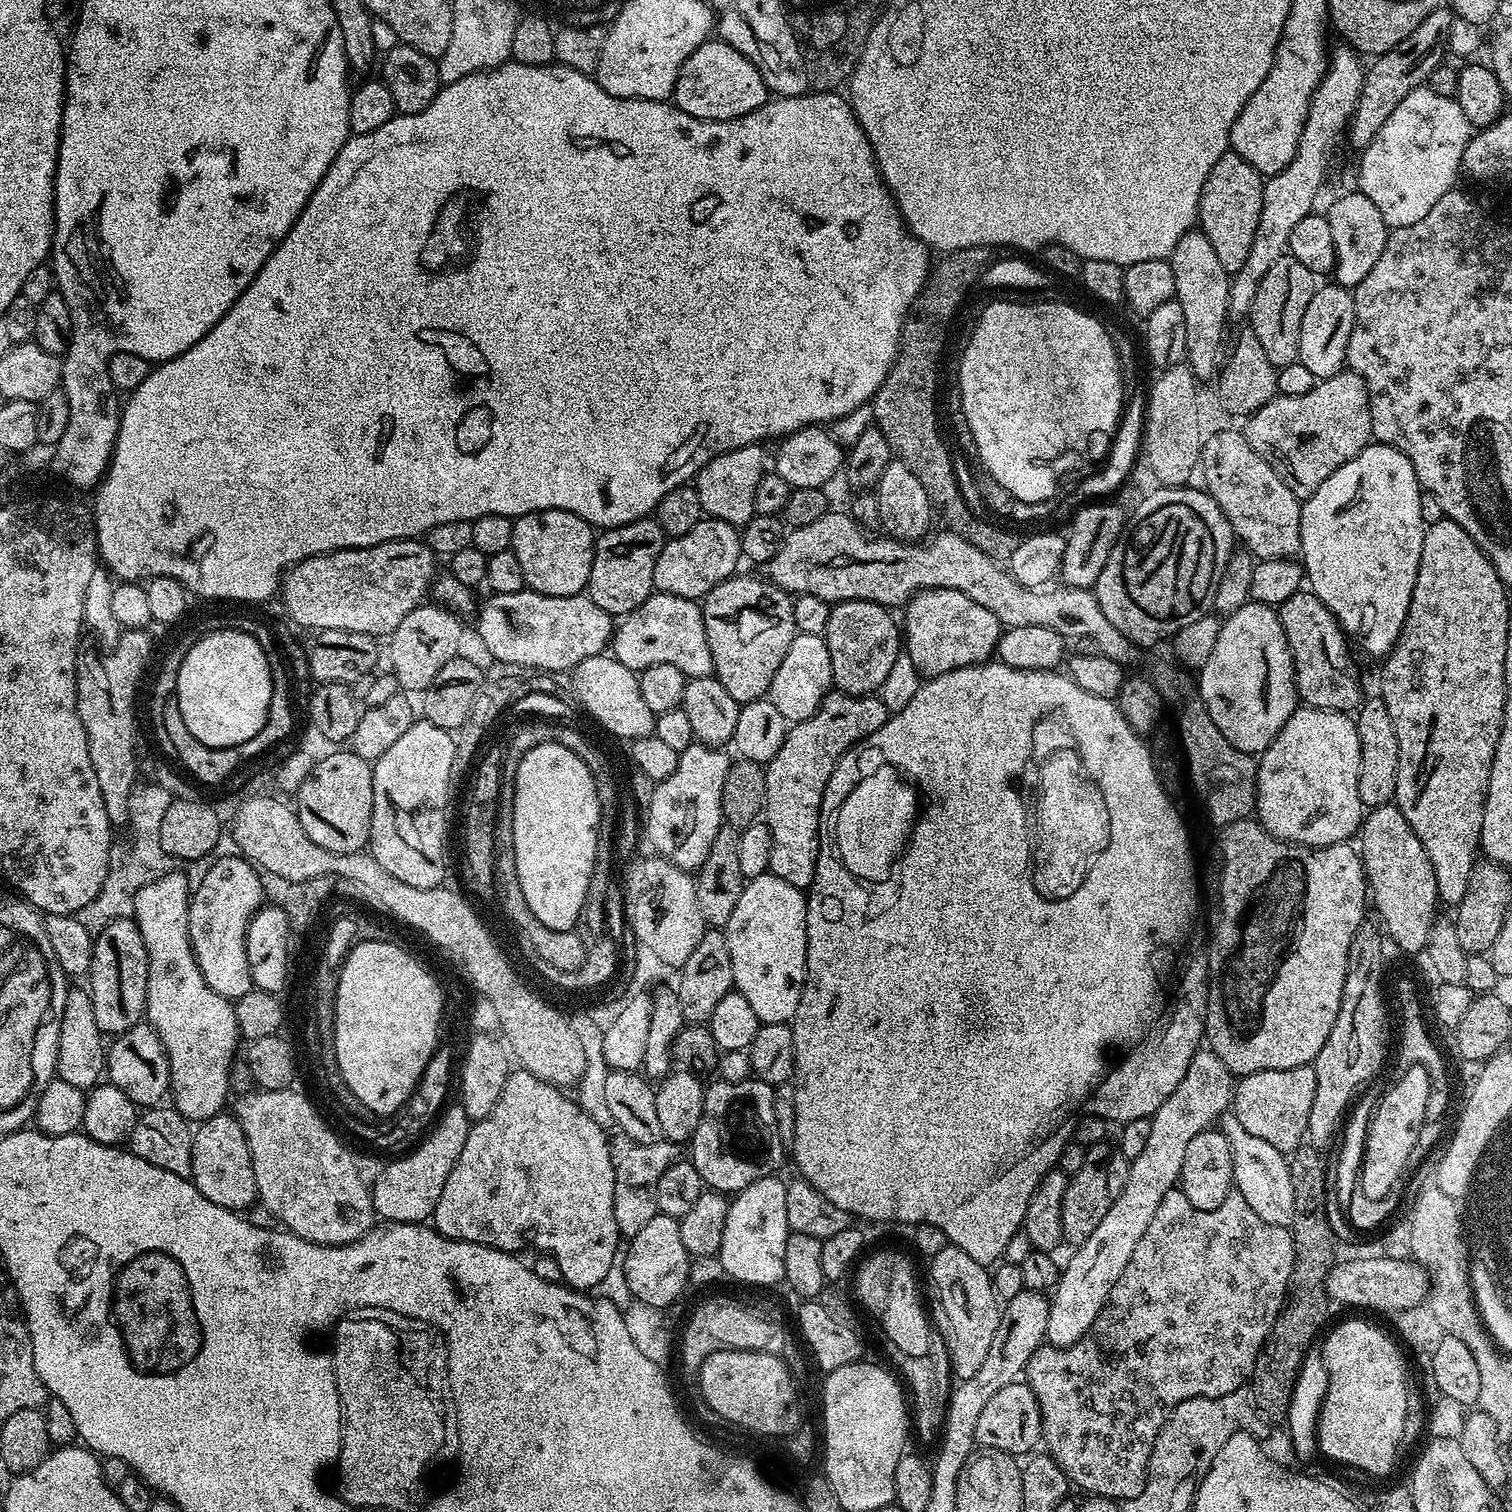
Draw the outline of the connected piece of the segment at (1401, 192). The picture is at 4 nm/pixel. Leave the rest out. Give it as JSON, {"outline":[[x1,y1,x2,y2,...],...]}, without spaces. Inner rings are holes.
{"outline":[[1424,84,1409,90,1390,118,1386,118,1375,138,1361,151,1357,189,1377,206,1389,229,1413,225,1430,212,1439,198,1455,187,1454,182,1462,170,1462,154,1473,131,1455,97,1440,95]]}

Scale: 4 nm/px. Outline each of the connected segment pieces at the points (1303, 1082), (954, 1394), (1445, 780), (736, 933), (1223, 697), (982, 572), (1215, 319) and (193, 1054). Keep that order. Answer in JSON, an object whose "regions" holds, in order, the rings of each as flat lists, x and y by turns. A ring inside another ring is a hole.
{"regions":[[[1303,1064,1290,1070,1258,1070,1249,1076,1239,1077,1230,1108,1249,1134,1270,1142,1274,1150,1291,1154,1305,1143,1308,1135,1310,1105,1314,1102,1315,1085,1311,1064]],[[1028,1289,1005,1301,998,1330,995,1331,989,1353,986,1354,982,1366,972,1377,960,1380,953,1387,947,1408,956,1408,956,1404,960,1404,960,1408,972,1408,972,1412,976,1412,976,1417,979,1417,983,1407,990,1402,994,1394,1002,1390,1003,1386,1015,1383,1025,1373,1034,1350,1040,1348,1047,1337,1050,1305,1051,1301,1045,1293]],[[1445,518,1427,525,1422,542,1422,558,1418,562,1418,578,1414,582,1414,594,1410,598,1410,610,1406,614,1406,622,1398,634,1396,644,1382,660,1384,669,1380,672,1378,695,1381,700,1386,702,1386,710,1390,710,1390,718,1394,718,1394,734,1398,734,1398,782,1396,783,1394,803,1397,808,1402,810,1406,822,1410,822,1414,834,1418,834,1418,842,1422,842,1422,846,1434,866,1436,894,1441,905,1455,906,1462,902,1462,898,1466,894,1466,886,1470,886,1470,874,1478,863,1482,814,1488,793,1488,779,1492,769,1492,759,1498,746,1500,727,1504,721,1506,634,1510,630,1508,592,1509,589,1498,578,1490,558,1486,558,1486,554,1476,545,1474,538,1470,538,1470,534,1466,534,1466,530,1462,530,1462,526,1458,526,1458,522]],[[766,871,758,878,747,881,734,906,734,914,730,914,722,931,726,938,726,946,730,950,730,966,735,991,746,998,746,1003,758,1014,761,1024,788,1024,798,1010,798,1002,802,998,804,979,806,978,806,954,808,939,806,938,807,895,801,889,790,886,790,882,782,882,782,878]],[[1249,602,1234,610,1234,614,1223,617,1218,630,1218,642,1206,666,1198,669,1198,687,1204,699,1203,711,1214,718,1214,726,1222,730,1230,746,1249,754,1259,754,1268,749,1278,730,1286,726,1286,718,1290,718,1298,706,1296,667,1292,665,1290,646,1286,642,1286,630,1282,630,1280,613,1273,605]],[[829,510,822,518,810,522,810,526,791,529,785,535,778,554,774,554,774,558,770,558,766,566,766,576,783,592,796,596,814,594,814,598,822,598,830,605,841,604,847,600,869,600,875,604,883,604,889,610,907,605,923,588,949,588,966,594,966,598,974,598,978,606,986,606,986,610,990,610,990,614,994,614,994,618,998,618,998,622,1004,628,1046,626,1069,641,1092,640,1093,646,1096,647,1093,649,1099,655,1110,658,1121,666,1134,663,1141,652,1135,642,1126,638,1126,634,1122,634,1122,630,1118,630,1118,626,1114,626,1114,622,1110,622,1110,618,1102,614,1102,606,1098,606,1098,598,1092,588,1027,588,1016,581,1012,573,1001,567,997,561,982,554,978,546,970,546,966,538,947,530,940,530,937,536,929,535,923,543,893,540,887,534,869,534,847,511]],[[1199,230,1182,234,1178,246,1174,246,1170,263,1174,270,1174,299,1182,306,1182,315,1186,317,1186,364,1197,381,1215,381,1222,367,1220,347,1224,344,1224,327,1230,321,1230,274,1222,270,1222,262,1214,246,1210,246,1210,238]],[[180,870,168,872,157,881,142,886,133,900,132,916,142,934,142,942,146,942,148,955,146,1020,158,1034,168,1059,170,1100,185,1120,199,1122,217,1115,223,1109,220,1107,223,1106,224,1099,230,1096,228,1074,237,1059,236,1043,241,1043,242,1037,234,1018,233,1001,222,998,222,994,214,994,214,990,206,986,202,970,198,970,188,926,190,883,188,884,187,878,180,872]]]}

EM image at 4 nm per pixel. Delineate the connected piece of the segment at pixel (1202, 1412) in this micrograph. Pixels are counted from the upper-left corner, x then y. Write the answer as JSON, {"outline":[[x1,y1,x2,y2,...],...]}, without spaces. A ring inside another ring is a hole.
{"outline":[[1199,1396,1183,1400,1156,1436,1148,1463,1148,1476,1156,1476,1152,1484,1199,1484,1214,1462,1225,1436,1228,1436,1228,1422,1224,1397]]}

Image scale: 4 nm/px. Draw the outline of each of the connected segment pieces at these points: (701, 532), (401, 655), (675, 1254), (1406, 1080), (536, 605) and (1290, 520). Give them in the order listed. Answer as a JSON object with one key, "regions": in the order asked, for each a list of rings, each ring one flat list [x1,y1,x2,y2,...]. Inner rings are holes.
{"regions":[[[701,518,694,530,686,530,686,534,671,537,665,543,662,554,658,554,658,562,654,562,652,587,658,592,700,602,714,586,737,575,739,564,742,564,742,553,737,525]],[[425,602,419,608,410,610,396,629,390,633,388,656,392,659,390,671,396,676,399,687,405,693,423,693,431,688,438,670,446,666,461,651,461,617,435,602]],[[657,1214,638,1230,627,1241,628,1253,626,1254,624,1273,630,1290,642,1302,664,1310,667,1304,672,1304,684,1292,684,1287,689,1287,688,1266,690,1257,686,1246,682,1246,682,1230,680,1222,672,1216]],[[1420,1064,1407,1065,1403,1071,1404,1073,1393,1082,1392,1089,1384,1097,1379,1097,1369,1122,1359,1178,1359,1185,1368,1198,1386,1198,1400,1184,1400,1175,1405,1175,1407,1158,1410,1157,1416,1141,1418,1118,1423,1116,1426,1086,1431,1080,1426,1069]],[[525,588,522,591,515,592,514,594,504,594,504,595,498,595,496,593,493,593,492,595,489,595,489,599,485,602,483,601,483,604,479,607,479,610,477,611,476,618,478,618,478,624,476,626,478,630,478,636,482,640,485,648,494,656,492,657,497,663,512,663,512,664,528,664,532,668,538,669,539,671,548,673,548,674,560,674,556,672,560,672,562,670,565,670,565,672,571,671,572,669,576,668,579,661,584,661,586,658,599,656,601,655,608,647,611,641,612,633,614,631,614,620,613,617,609,615,608,612,602,610,600,606,597,606,594,604,593,600,590,599,585,593,580,593,578,595,568,595,568,596,562,596,562,595,544,595,541,592,536,592,532,589]],[[1224,428,1221,432,1210,435,1203,441,1200,452,1199,471,1204,471,1204,484,1212,501,1219,506,1222,514,1232,527,1235,539,1240,540,1245,549,1251,552,1256,560,1290,560,1300,556,1300,506,1301,497,1294,495,1290,486,1265,460,1246,442,1243,431]]]}

